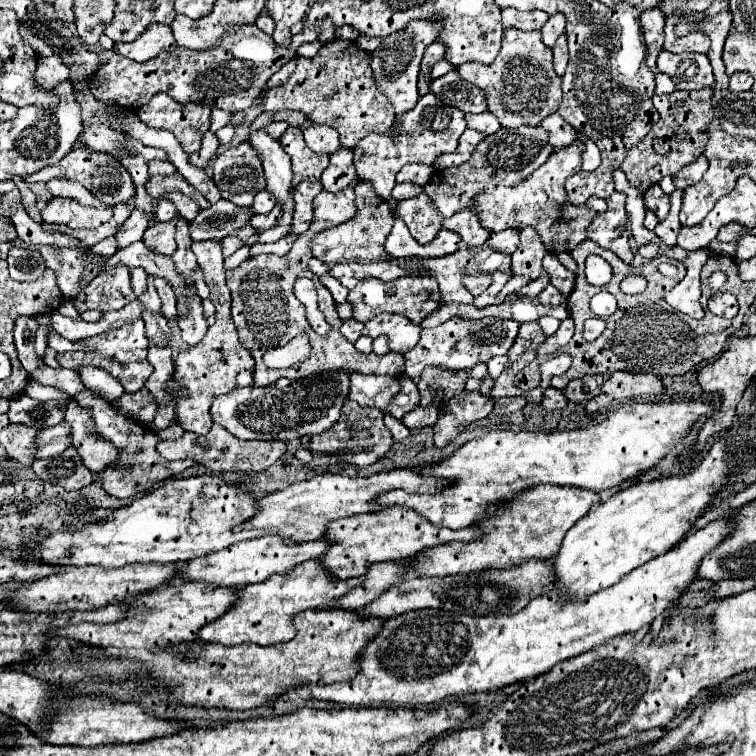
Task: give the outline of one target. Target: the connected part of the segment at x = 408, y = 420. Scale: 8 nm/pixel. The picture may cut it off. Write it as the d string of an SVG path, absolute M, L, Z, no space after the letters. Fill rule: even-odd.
M434 405L430 407L416 407L412 411L408 411L404 417L402 417L402 423L408 427L408 429L422 429L422 427L432 427L436 423L436 417L438 417L438 409Z

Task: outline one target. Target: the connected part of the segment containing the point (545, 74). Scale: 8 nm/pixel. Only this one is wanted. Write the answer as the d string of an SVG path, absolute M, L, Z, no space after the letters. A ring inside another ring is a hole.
M506 29L502 37L502 49L492 65L464 63L458 65L462 79L480 87L488 101L488 111L492 111L502 127L516 129L520 125L538 127L544 117L556 113L562 101L560 77L552 69L552 51L544 47L540 31L516 31Z

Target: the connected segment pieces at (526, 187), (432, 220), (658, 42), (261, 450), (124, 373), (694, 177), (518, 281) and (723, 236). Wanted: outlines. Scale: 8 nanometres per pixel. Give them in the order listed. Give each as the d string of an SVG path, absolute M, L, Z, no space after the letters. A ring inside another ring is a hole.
M576 141L570 147L564 147L560 151L554 151L550 159L534 171L528 179L514 187L488 187L482 195L476 197L476 215L482 223L492 233L504 231L508 227L512 229L524 229L532 225L542 243L548 249L554 249L552 253L560 251L572 251L580 241L586 239L586 227L594 219L594 211L586 209L584 205L572 207L568 205L566 191L564 191L564 181L566 177L574 175L580 171L580 141Z
M424 190L414 199L398 201L396 211L410 229L410 235L420 243L428 243L442 229L442 213L437 211ZM428 213L428 215L426 215Z
M652 7L640 15L642 35L646 41L646 65L656 71L656 57L662 51L664 43L664 13L658 7Z
M212 425L208 435L196 435L186 431L180 439L176 441L160 441L158 443L158 453L168 459L194 459L196 463L206 465L212 473L254 473L254 471L266 471L270 465L274 465L284 453L286 453L286 443L284 441L240 441L234 435L230 435L224 427Z
M136 319L130 325L116 325L112 331L106 331L102 335L84 339L88 345L92 345L92 351L76 351L76 353L60 353L58 355L58 363L66 369L78 369L80 363L92 363L92 365L100 365L102 369L106 369L112 377L116 377L126 393L136 393L144 387L146 377L150 377L152 373L152 365L146 359L148 353L148 339L146 339L146 331L144 331L144 321Z
M700 155L692 165L686 165L686 167L684 167L684 169L680 169L676 175L672 175L676 189L680 189L680 191L682 191L684 187L688 187L688 185L692 185L692 183L700 181L706 169L708 169L708 161L706 161L706 157L704 157L704 155Z
M512 277L512 279L508 281L508 285L504 285L504 289L498 293L498 297L496 297L496 301L494 301L494 303L496 303L496 305L498 305L498 303L502 303L510 293L516 293L516 291L518 291L518 289L522 289L526 283L530 283L530 279L528 279L528 277Z
M730 223L730 225L724 225L722 229L720 229L720 233L718 233L718 241L734 241L740 233L744 231L744 227L742 225L738 225L738 223Z

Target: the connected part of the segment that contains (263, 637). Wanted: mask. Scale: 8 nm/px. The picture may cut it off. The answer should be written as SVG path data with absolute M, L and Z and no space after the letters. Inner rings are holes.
M304 561L292 569L292 573L268 577L262 583L252 583L246 587L236 589L238 601L216 621L206 623L198 639L206 643L220 643L226 647L234 647L240 643L256 643L256 645L274 645L284 643L294 637L292 617L306 609L316 609L330 605L334 599L346 595L350 589L360 585L360 579L348 581L334 581L328 577L326 569L318 561Z

